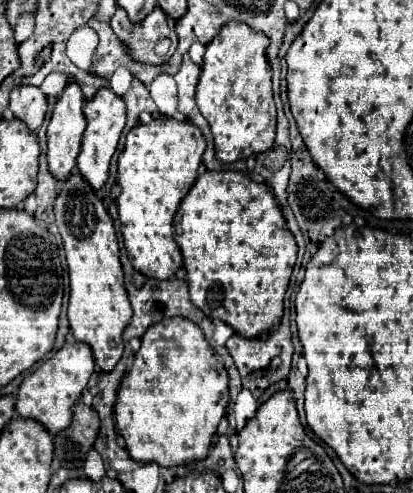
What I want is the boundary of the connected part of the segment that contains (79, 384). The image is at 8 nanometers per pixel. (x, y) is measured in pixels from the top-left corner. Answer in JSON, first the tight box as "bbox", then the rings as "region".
{"bbox":[17,342,95,434],"region":[[[67,342],[61,350],[55,352],[55,356],[39,366],[31,376],[27,376],[17,392],[17,416],[31,418],[39,422],[43,428],[49,430],[49,434],[57,434],[65,430],[73,420],[73,406],[79,402],[89,376],[95,370],[95,360],[87,344],[81,342]]]}

